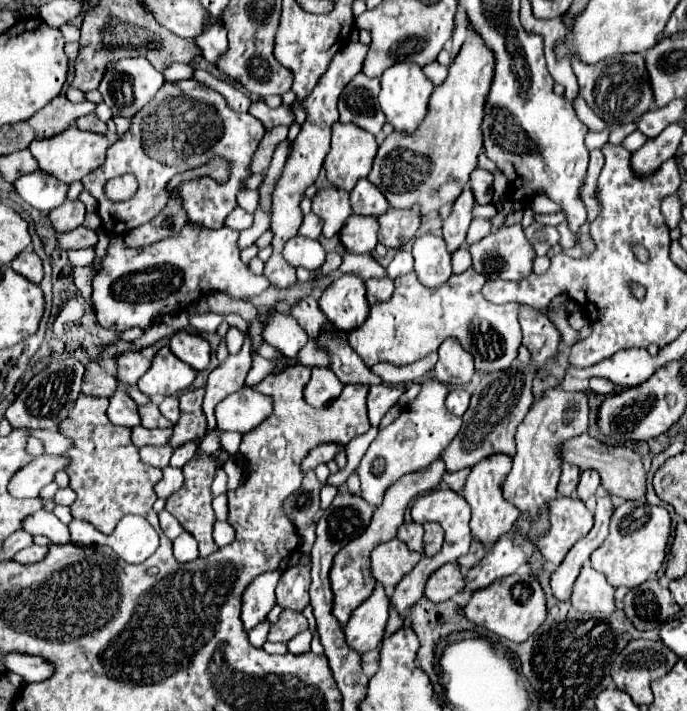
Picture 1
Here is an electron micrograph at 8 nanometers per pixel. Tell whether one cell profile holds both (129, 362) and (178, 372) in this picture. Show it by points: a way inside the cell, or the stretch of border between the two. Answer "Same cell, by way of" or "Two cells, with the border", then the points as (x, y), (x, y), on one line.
Two cells, with the border (135, 387), (137, 385), (137, 382), (141, 379), (141, 376), (144, 376), (147, 373), (147, 370), (151, 368), (152, 360)

